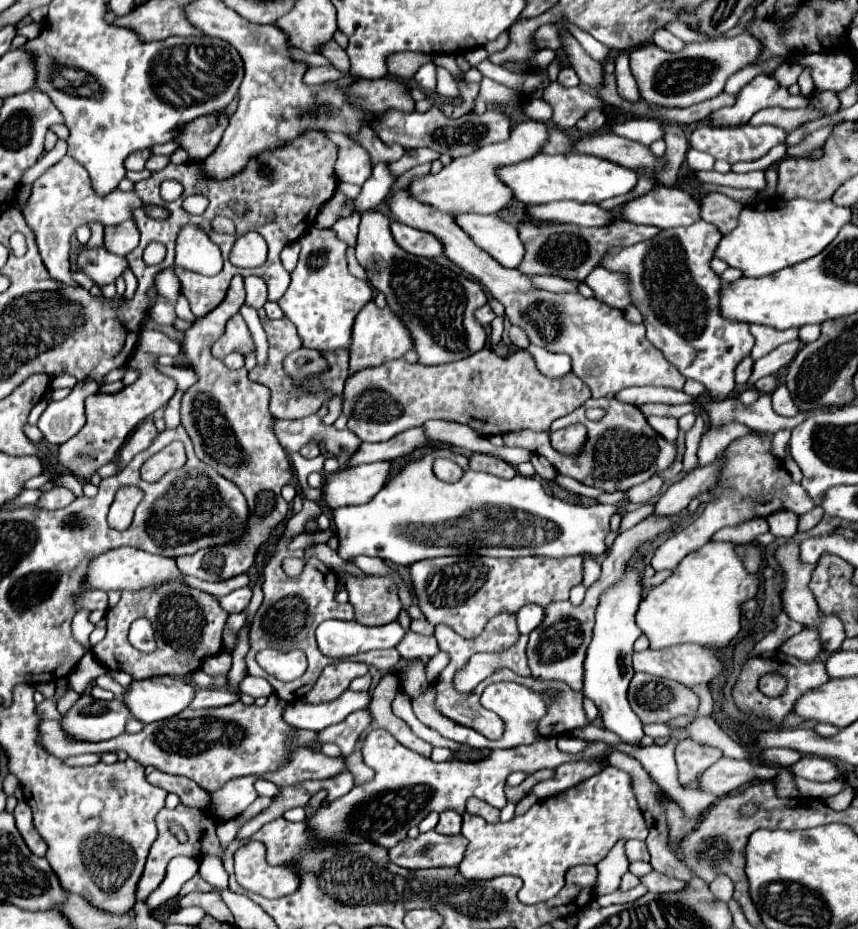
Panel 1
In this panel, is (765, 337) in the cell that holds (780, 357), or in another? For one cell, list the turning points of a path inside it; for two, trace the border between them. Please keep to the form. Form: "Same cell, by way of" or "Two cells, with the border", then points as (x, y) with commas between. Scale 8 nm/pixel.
Two cells, with the border (754, 361), (764, 358), (769, 352), (781, 346), (781, 344), (793, 341), (799, 337)

